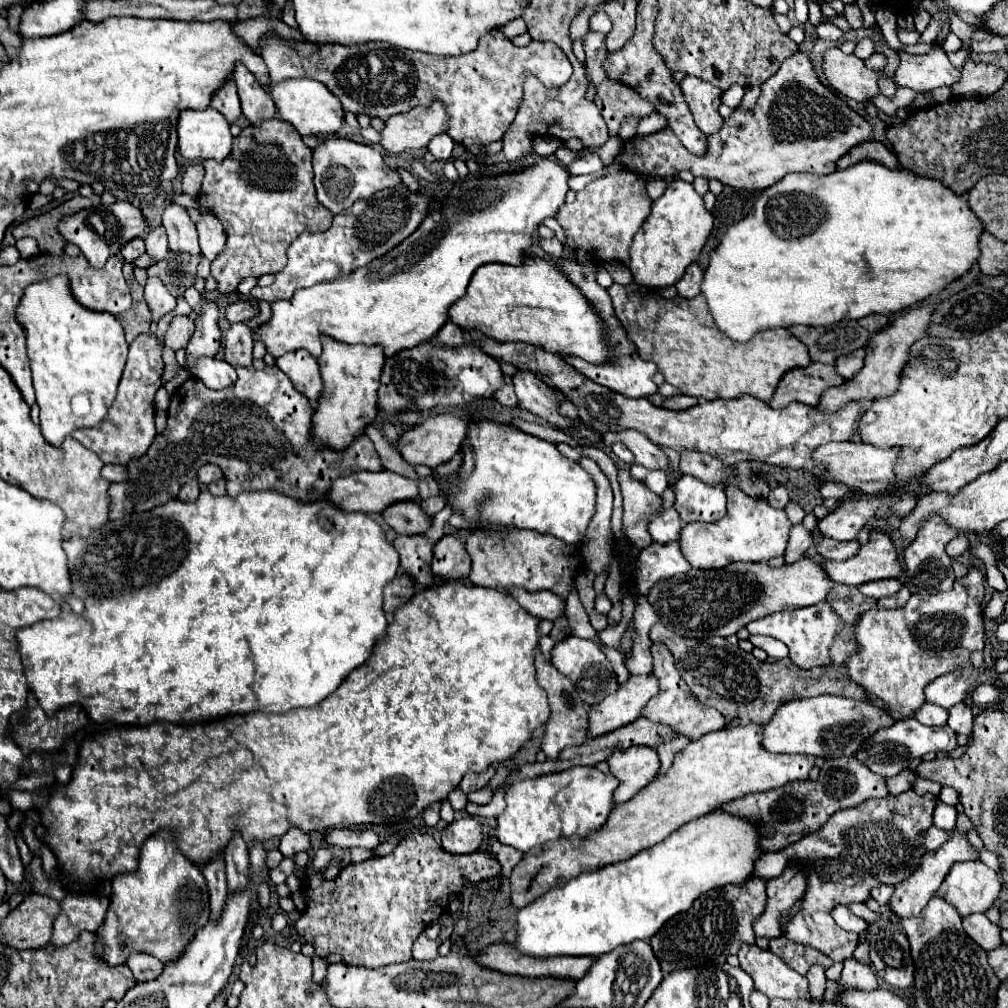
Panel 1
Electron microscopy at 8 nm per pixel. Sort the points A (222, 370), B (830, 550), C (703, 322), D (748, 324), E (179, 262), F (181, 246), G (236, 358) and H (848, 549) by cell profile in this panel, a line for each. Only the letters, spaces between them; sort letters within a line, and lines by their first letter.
A
B H
C
D
E
F
G

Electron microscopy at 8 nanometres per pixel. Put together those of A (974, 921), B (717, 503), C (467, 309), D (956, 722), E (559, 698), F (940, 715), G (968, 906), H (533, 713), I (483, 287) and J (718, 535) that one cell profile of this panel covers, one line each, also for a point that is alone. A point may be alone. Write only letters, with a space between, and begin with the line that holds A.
A
B
C I
D
E
F
G
H
J

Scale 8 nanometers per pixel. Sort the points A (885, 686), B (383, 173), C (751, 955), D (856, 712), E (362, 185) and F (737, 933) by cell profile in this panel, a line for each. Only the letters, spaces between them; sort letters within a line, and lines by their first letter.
A
B E
C
D
F

